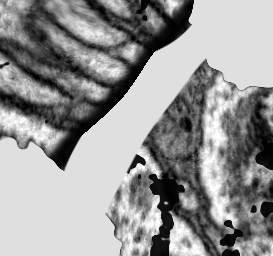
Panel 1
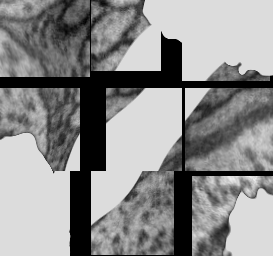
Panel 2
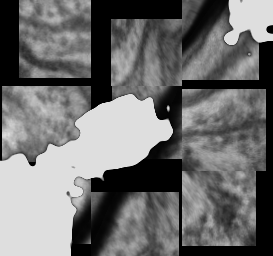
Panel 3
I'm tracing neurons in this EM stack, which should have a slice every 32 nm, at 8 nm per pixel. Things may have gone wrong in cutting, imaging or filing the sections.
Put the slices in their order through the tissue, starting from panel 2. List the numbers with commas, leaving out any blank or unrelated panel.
2, 3, 1

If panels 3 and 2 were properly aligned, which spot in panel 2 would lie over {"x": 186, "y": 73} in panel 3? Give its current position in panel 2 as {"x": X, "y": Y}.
{"x": 231, "y": 105}

